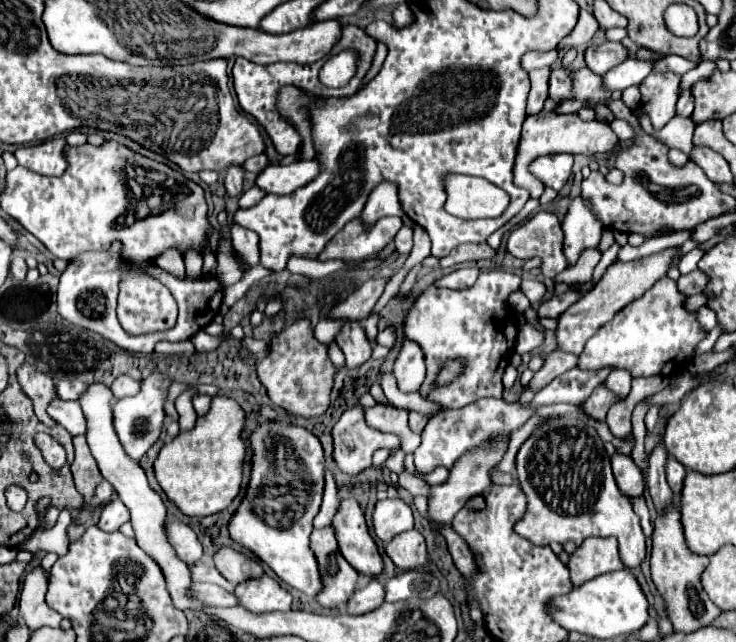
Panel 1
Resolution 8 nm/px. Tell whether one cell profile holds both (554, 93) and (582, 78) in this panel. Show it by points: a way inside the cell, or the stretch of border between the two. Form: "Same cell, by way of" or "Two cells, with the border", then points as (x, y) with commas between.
Two cells, with the border (574, 98), (574, 95), (571, 93), (572, 81), (570, 72), (572, 70), (577, 69)

